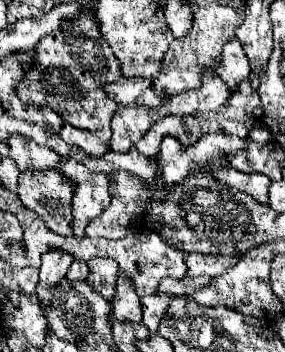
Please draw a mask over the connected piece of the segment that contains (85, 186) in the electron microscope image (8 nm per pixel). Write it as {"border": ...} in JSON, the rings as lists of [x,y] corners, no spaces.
{"border":[[[67,158],[61,172],[73,180],[73,232],[85,236],[85,226],[109,208],[109,180],[105,174],[89,172],[81,162]]]}

